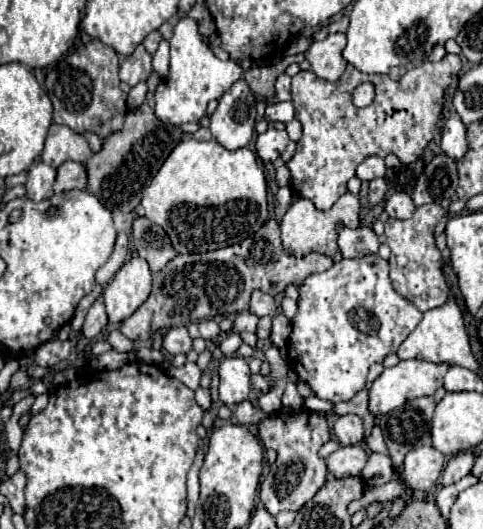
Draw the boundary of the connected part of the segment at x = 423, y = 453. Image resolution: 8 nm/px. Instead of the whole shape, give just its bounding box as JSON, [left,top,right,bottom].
[401,447,445,493]

